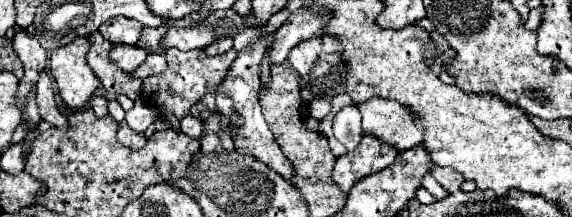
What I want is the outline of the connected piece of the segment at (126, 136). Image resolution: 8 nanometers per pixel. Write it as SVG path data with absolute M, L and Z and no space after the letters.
M121 122L121 124L119 124L117 140L119 140L123 146L131 148L131 150L139 150L139 148L143 148L143 146L145 146L145 142L147 142L147 140L145 140L145 136L143 136L143 134L133 132L133 130L127 126L127 122Z

